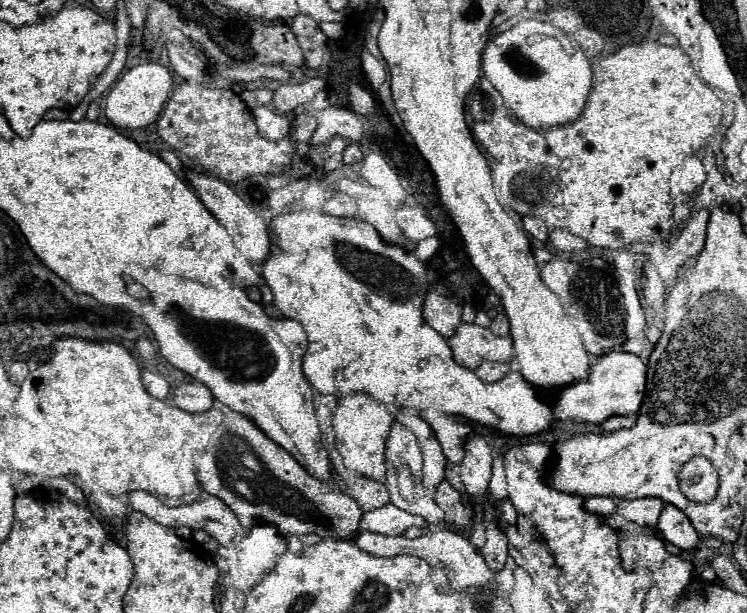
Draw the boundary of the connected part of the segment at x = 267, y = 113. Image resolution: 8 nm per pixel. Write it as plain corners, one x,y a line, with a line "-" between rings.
257,106
257,108
253,108
253,114
255,114
261,136
265,136
269,140
281,140
291,134
291,122
277,110
273,110
269,106

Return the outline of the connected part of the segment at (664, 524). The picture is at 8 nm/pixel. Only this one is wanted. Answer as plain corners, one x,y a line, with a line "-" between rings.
665,506
657,528
665,536
665,540
669,540
673,546
677,546
681,550
687,550
687,552
699,550
701,536
693,528
693,522
679,508

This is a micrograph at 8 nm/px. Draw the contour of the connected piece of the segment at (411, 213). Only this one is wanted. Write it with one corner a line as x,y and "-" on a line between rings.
403,206
403,208
397,208
393,212
393,216
395,216
397,224
401,226
403,234
415,244
427,236
435,236
435,232
437,232
437,226
417,208

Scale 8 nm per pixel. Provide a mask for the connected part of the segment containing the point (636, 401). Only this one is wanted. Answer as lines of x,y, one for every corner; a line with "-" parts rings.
293,210
293,212
285,212
281,216
275,216
269,224
271,236
273,236
273,244
271,244
271,252
261,260
261,276
265,286
271,292
271,300
261,302
261,284
253,284
253,286
243,286
243,292
249,296
249,300
253,300
255,304
259,304
263,308
263,312
275,320
283,320
283,318
293,318
297,322
303,324
305,332
307,332
307,346
305,346
305,358
303,358
303,374
307,376
307,380
313,384
313,388
319,394
333,394
333,396
345,396
349,392
367,392
369,396
373,396
375,400
379,400
381,404
395,404
395,406
407,406
407,408
415,408
417,412
423,412
429,404
435,404
439,410
447,412
449,415
459,415
468,419
471,422
478,422
481,425
495,430
501,430
505,434
516,436
530,436
539,434
550,429
554,420
570,420
577,423
591,423
601,425
607,418
611,416
633,416
639,412
641,402
643,402
643,394
645,394
645,386
647,386
647,366
643,364
643,360
637,354
631,354
623,348
615,348
615,350
607,350
603,356
599,356
599,362
595,362
591,366
591,374
589,380
573,384
565,390
559,392
559,396
555,398
553,404
547,404
545,400
541,400
535,390
531,388
531,384
527,384
523,380
523,376
519,372
509,372
503,380
487,384
483,382
473,370
453,362
451,358
451,348
447,344
447,340
437,334
433,328
429,328
423,318
421,318
421,302
423,302
423,294
425,294
425,276
423,276
423,262
417,260
411,252
405,252
401,246
395,244
387,244
383,242
375,228
371,224
367,224
361,218
351,218
351,216
331,216
325,212
311,212
311,210

